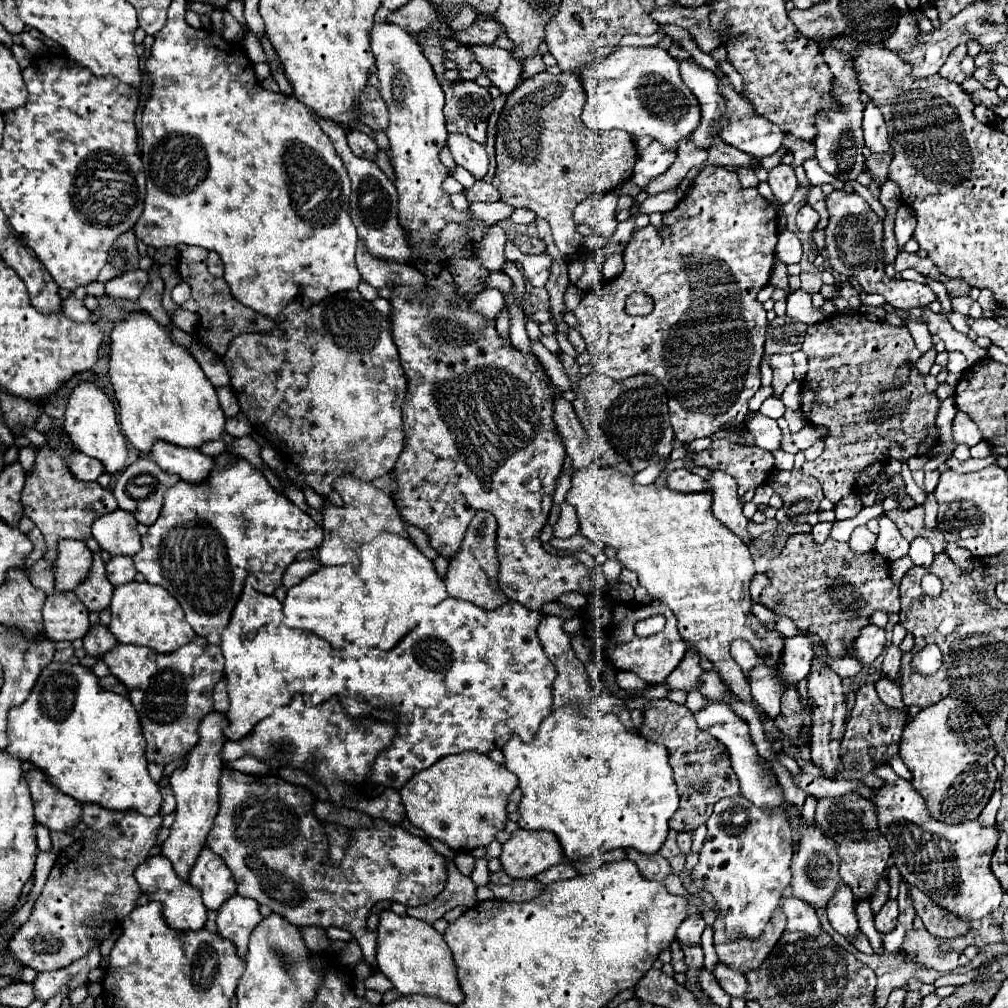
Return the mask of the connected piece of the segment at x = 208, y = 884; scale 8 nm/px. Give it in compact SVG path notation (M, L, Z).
M206 848L200 852L192 872L190 872L190 884L202 892L204 906L208 910L218 910L228 898L236 894L236 882L232 872L226 864L220 864L220 868L210 868L210 862L218 858L214 852L208 852Z

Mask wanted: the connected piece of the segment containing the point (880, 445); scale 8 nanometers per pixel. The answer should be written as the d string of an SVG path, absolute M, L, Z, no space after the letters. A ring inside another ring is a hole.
M834 314L824 322L818 322L808 328L802 352L808 358L808 372L802 382L802 412L806 420L814 426L824 426L828 436L824 440L826 448L814 462L804 462L802 470L814 476L824 490L824 496L838 504L844 496L856 492L856 478L868 464L876 460L888 460L890 442L896 442L910 456L926 454L938 442L936 414L940 400L936 394L930 394L924 386L924 376L912 368L906 382L896 380L896 368L904 364L914 364L922 352L916 348L914 338L906 326L890 326L886 322L870 322L864 314Z

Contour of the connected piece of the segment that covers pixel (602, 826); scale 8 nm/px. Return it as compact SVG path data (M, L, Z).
M572 704L572 708L558 708L542 720L530 744L512 736L506 748L502 748L506 768L518 776L524 792L518 826L524 830L548 830L556 834L566 860L580 860L616 848L636 848L644 854L656 854L668 836L668 820L678 810L680 802L668 764L668 750L644 740L640 734L628 732L618 716L590 720L578 712L576 704Z

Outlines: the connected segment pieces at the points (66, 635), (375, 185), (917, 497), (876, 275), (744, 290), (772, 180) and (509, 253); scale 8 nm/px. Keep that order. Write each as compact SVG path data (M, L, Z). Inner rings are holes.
M60 592L50 594L46 598L44 610L44 628L48 640L76 640L82 638L90 624L88 624L88 610L84 604L74 596L74 592Z
M314 114L314 120L324 130L324 134L330 138L330 142L334 144L338 156L342 158L342 162L348 170L348 176L352 180L350 216L352 216L352 222L358 230L358 236L364 240L368 252L374 258L380 258L380 260L410 262L412 260L412 250L408 246L404 228L398 224L398 208L396 208L398 194L396 194L396 188L394 188L392 180L386 178L386 174L376 166L376 162L366 160L366 158L358 158L358 156L352 154L352 150L346 144L346 130L340 124L336 124L332 120L326 120L326 118L320 118L316 114Z
M902 460L902 472L901 475L903 476L905 482L905 490L909 494L909 496L916 502L916 504L923 504L926 499L926 493L917 486L915 481L912 477L912 472L910 471L907 461Z
M834 190L832 194L826 196L826 206L830 214L828 226L824 230L826 256L834 272L856 278L862 290L866 290L868 294L884 296L886 302L894 308L908 310L916 306L930 306L930 302L936 298L930 286L886 276L884 272L886 264L882 256L882 220L870 210L870 206L858 194L846 194L842 190Z
M706 166L678 206L664 214L662 224L670 228L670 236L666 238L654 226L632 234L624 250L624 272L596 290L588 290L574 314L578 318L578 332L592 352L592 368L614 380L624 380L640 372L658 378L668 394L674 438L688 444L696 438L712 436L722 428L740 426L748 414L748 400L762 386L760 360L764 356L768 320L756 296L768 284L774 266L778 210L756 188L744 190L734 170ZM632 292L648 294L654 300L654 310L648 316L626 314L624 304Z
M780 164L768 172L768 184L770 184L778 204L790 202L798 188L794 170L792 170L792 166L786 166L786 164Z
M506 242L506 258L522 266L522 272L530 280L532 286L544 286L548 282L550 264L552 264L552 258L548 256L548 252L538 256L528 256L520 252L520 248L514 246L512 242Z

